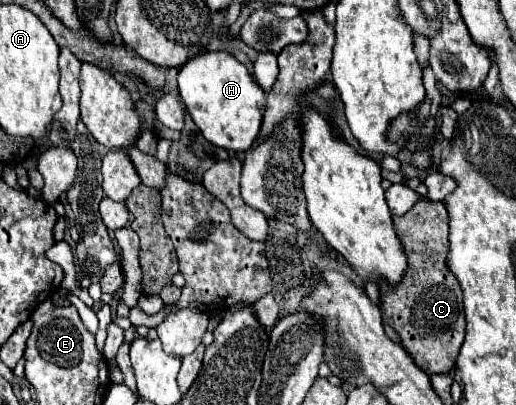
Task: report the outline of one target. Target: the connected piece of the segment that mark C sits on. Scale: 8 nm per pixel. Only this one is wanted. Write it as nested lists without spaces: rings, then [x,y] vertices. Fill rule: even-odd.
[[[418,201],[406,215],[394,217],[394,227],[408,255],[408,271],[396,287],[380,287],[382,319],[402,339],[416,365],[432,373],[450,373],[464,341],[462,289],[448,269],[448,213],[442,203]]]

